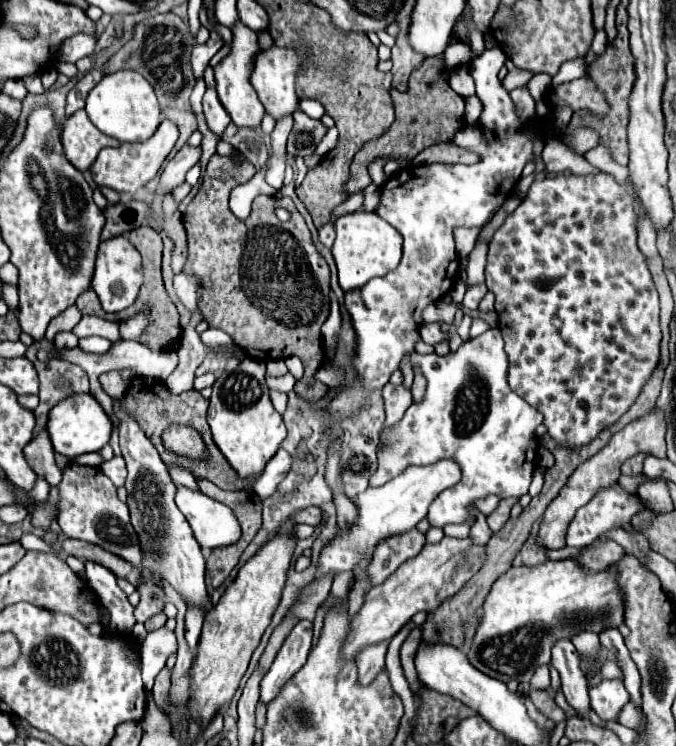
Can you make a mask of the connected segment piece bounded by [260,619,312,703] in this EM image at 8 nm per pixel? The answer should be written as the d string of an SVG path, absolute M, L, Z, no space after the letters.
M304 619L298 621L290 631L290 635L284 639L270 671L262 679L260 699L264 703L270 703L270 699L278 695L282 683L286 683L286 679L290 679L290 675L294 675L294 671L298 671L298 667L306 663L310 647L312 647L312 621Z

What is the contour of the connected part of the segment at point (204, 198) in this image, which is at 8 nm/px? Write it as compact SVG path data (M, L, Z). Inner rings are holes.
M214 153L214 155L210 157L208 167L206 167L204 177L202 177L202 187L198 189L196 197L188 203L186 213L184 213L184 227L186 227L186 233L188 233L188 247L190 247L190 255L188 255L188 261L186 261L184 271L186 271L186 273L194 273L194 275L198 275L198 277L202 279L202 289L200 289L200 313L202 313L204 319L210 323L210 327L216 327L216 329L226 331L226 333L234 339L234 343L236 343L240 349L246 351L248 357L250 357L250 351L270 351L270 355L272 355L274 359L286 359L286 357L290 357L290 355L300 357L302 363L304 363L304 369L306 369L306 375L302 377L302 383L304 383L304 385L306 385L306 383L314 383L314 389L310 389L310 395L308 395L308 397L310 397L310 399L316 399L316 397L322 397L322 395L324 395L324 389L326 389L322 383L316 383L312 377L314 377L314 373L318 371L320 363L324 361L324 349L322 349L322 337L320 337L322 333L320 333L320 327L322 327L322 323L328 319L328 313L330 313L330 299L328 299L328 293L330 293L330 269L328 269L324 257L318 253L316 245L312 243L312 235L310 235L310 231L308 231L308 227L306 227L306 221L302 219L302 215L296 211L294 203L292 203L288 197L286 197L284 201L278 203L276 197L260 195L260 197L254 199L254 203L252 203L252 213L250 213L250 217L248 217L246 221L240 221L238 217L232 215L232 211L228 209L228 195L230 195L230 191L232 191L238 183L250 181L250 177L252 177L254 173L256 173L256 169L254 169L254 165L252 165L250 161L246 161L246 163L242 163L242 165L234 165L234 163L230 161L230 157L222 157L222 155L218 155L218 153ZM282 203L284 203L284 207L288 207L288 209L292 211L292 219L286 221L286 223L282 223L282 221L274 215L276 205L282 205Z

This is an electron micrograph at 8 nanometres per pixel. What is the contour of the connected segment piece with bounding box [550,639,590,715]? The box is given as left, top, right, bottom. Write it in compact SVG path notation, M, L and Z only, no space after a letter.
M562 639L554 645L552 649L552 667L560 673L562 679L562 691L566 701L582 715L590 711L590 701L588 701L588 681L586 675L580 667L580 657L576 647L568 641Z

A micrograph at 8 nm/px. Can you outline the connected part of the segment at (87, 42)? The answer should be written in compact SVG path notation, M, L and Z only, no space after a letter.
M76 35L76 37L70 37L62 43L60 47L60 61L70 61L70 63L76 63L78 59L82 57L88 57L92 55L94 51L94 45L96 45L96 39L92 35Z

